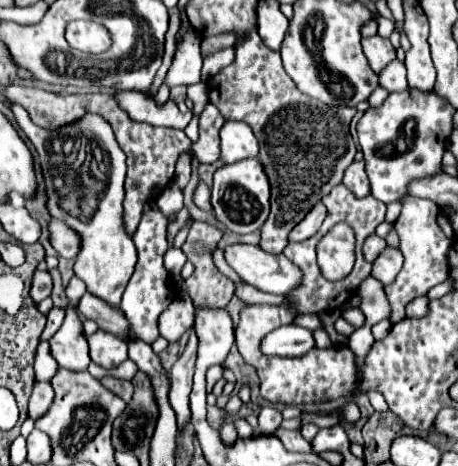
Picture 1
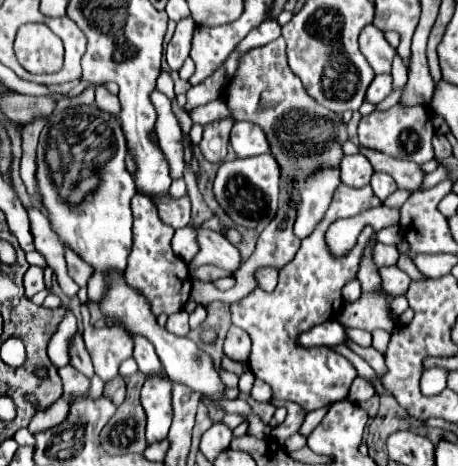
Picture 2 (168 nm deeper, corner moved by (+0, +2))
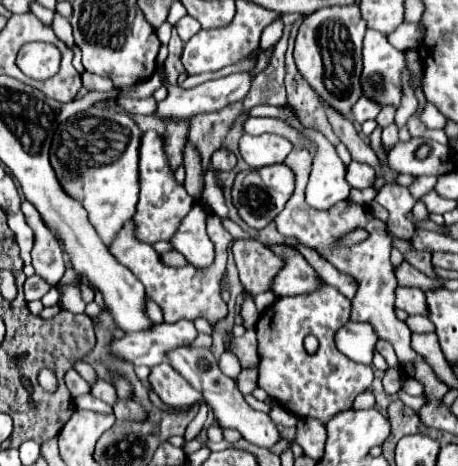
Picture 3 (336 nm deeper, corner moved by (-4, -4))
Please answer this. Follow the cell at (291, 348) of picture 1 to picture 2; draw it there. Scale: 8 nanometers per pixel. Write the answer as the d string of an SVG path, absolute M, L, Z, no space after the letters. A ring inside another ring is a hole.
M329 319L321 325L315 325L313 329L301 333L297 337L297 345L303 349L319 347L319 345L339 345L345 341L345 329L337 319Z

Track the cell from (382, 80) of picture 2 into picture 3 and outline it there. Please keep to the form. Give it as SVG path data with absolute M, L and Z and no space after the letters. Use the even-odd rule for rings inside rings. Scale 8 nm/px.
M361 97L361 99L351 107L351 119L357 121L357 123L365 123L367 119L375 119L379 111L381 111L381 107L377 107L377 103L369 103L369 99Z

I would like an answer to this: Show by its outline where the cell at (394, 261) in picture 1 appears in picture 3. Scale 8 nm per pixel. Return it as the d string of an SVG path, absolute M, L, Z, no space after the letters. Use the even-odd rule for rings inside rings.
M397 287L397 309L407 311L409 315L425 315L429 317L429 307L425 301L425 293L415 287Z

